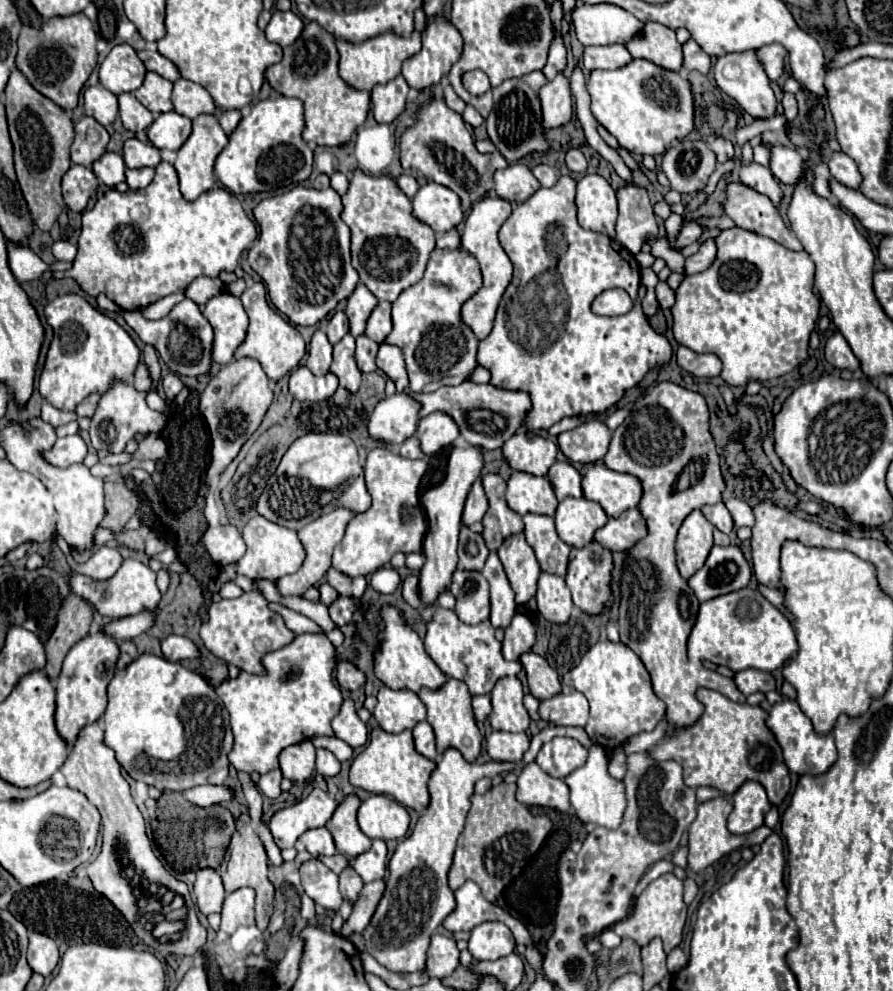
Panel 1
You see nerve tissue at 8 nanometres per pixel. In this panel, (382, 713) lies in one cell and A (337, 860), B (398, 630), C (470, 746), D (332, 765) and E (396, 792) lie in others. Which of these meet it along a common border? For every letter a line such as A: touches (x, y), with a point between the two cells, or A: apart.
A: apart
B: touches (400, 689)
C: touches (424, 704)
D: apart
E: touches (391, 732)

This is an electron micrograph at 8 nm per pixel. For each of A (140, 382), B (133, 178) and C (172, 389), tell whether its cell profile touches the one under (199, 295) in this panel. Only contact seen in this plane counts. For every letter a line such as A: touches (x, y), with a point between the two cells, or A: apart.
A: apart
B: apart
C: apart

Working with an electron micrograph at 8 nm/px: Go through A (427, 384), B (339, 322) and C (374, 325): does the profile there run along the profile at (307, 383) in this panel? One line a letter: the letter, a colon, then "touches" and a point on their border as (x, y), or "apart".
A: apart
B: apart
C: apart

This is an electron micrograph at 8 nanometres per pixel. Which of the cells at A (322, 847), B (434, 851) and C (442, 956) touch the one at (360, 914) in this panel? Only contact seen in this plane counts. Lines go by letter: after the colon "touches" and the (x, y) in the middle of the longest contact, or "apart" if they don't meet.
A: apart
B: touches (377, 905)
C: apart

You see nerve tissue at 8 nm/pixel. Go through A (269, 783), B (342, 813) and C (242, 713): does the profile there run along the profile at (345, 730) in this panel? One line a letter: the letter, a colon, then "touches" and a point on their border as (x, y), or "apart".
A: apart
B: apart
C: touches (334, 717)

